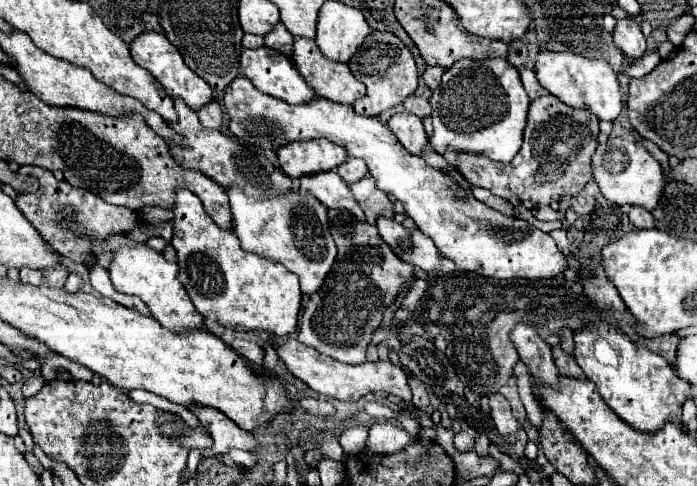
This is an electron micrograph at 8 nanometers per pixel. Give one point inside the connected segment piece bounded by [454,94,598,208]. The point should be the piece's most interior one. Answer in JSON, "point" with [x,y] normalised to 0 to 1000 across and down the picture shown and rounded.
{"point":[802,290]}

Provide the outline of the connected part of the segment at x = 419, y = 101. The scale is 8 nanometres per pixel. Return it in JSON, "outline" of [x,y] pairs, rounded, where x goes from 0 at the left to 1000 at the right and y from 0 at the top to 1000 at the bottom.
{"outline":[[[588,198],[582,210],[580,210],[580,222],[582,230],[588,235],[597,235],[600,243],[611,243],[620,235],[620,218],[611,202],[600,202],[600,198]]]}

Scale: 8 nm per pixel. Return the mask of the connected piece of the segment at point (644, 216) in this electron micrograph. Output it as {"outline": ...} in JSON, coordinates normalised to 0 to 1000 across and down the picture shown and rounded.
{"outline":[[[907,424],[904,432],[904,457],[915,469],[915,473],[930,473],[930,469],[938,469],[938,449],[930,432],[918,428],[918,424]]]}

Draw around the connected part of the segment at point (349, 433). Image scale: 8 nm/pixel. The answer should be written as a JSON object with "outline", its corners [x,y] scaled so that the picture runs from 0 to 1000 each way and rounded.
{"outline":[[[508,877],[508,881],[491,889],[488,918],[496,934],[516,934],[522,926],[525,901],[528,901],[528,881],[525,877]]]}

